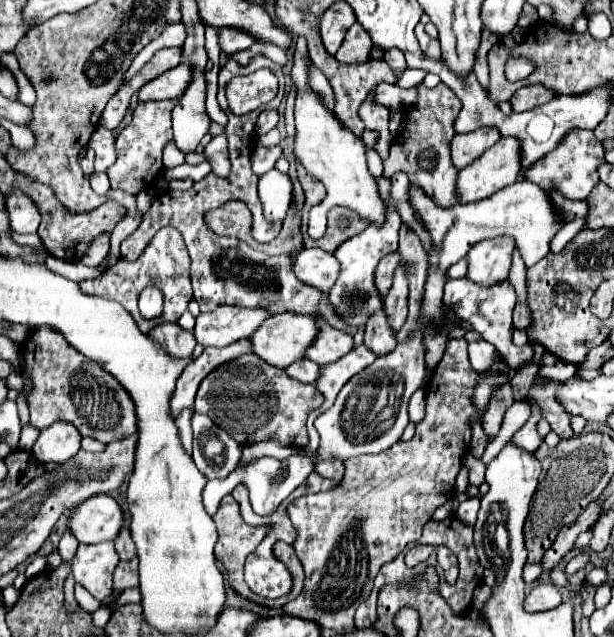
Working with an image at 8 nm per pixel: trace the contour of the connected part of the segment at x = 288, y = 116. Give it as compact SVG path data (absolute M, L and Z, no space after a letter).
M292 84L290 86L290 92L288 92L287 99L286 99L286 108L284 114L284 121L285 121L285 129L290 137L295 137L296 128L294 128L294 100L296 100L296 86Z

